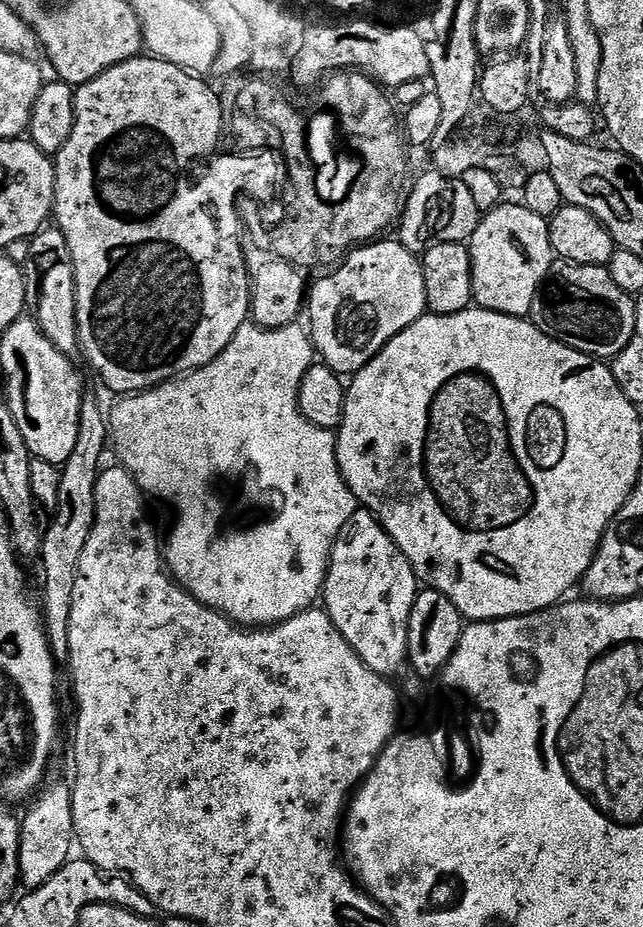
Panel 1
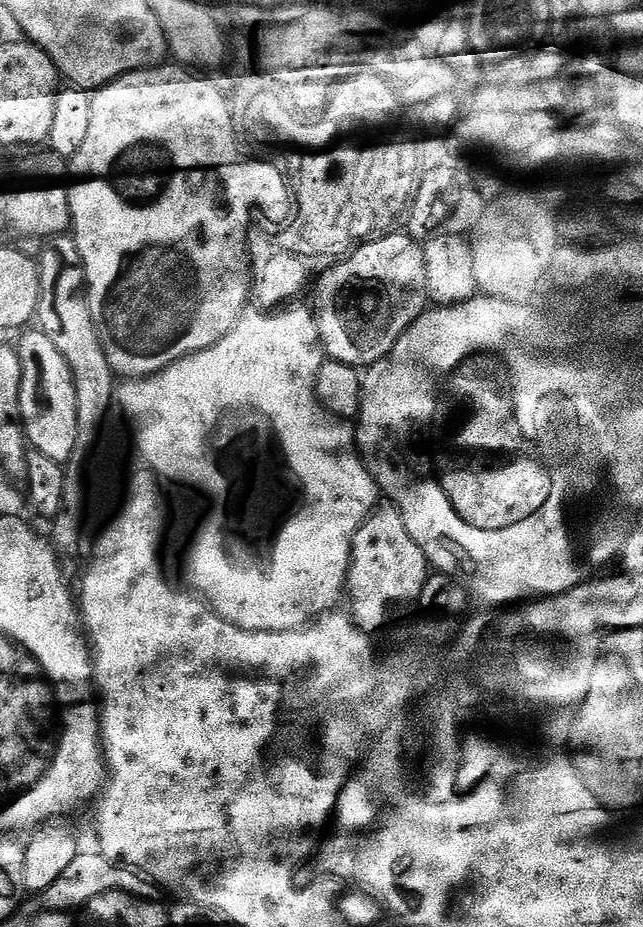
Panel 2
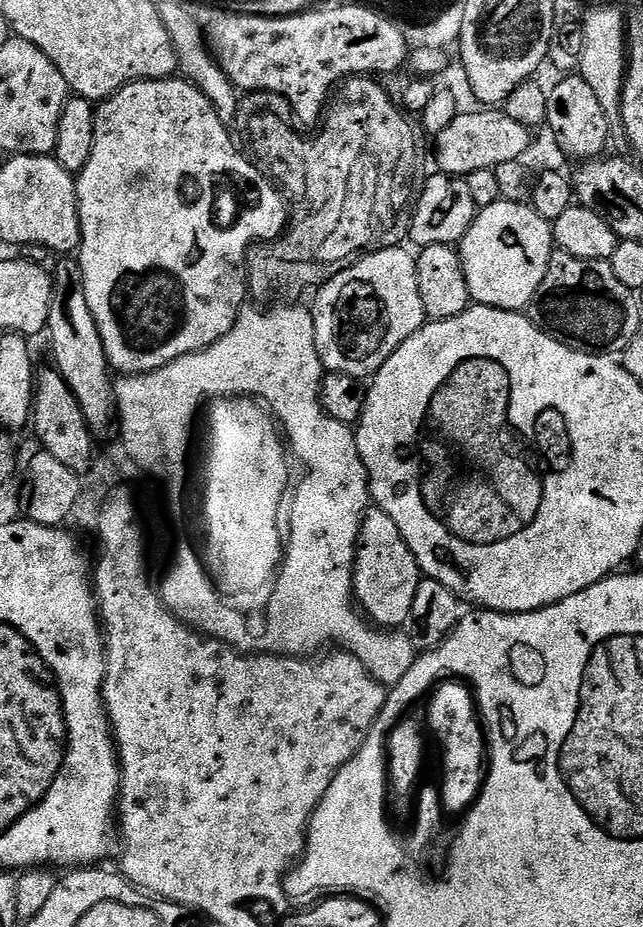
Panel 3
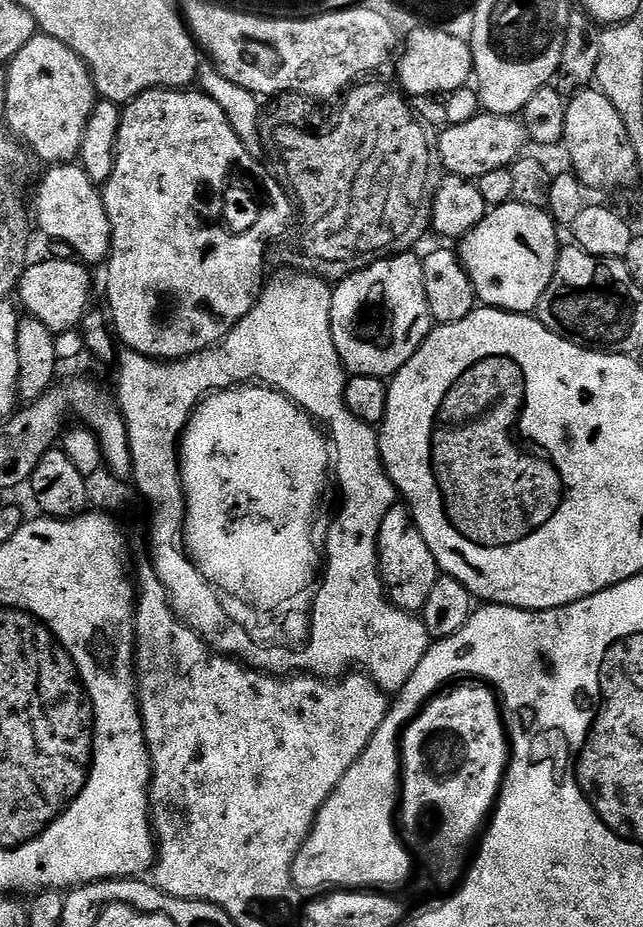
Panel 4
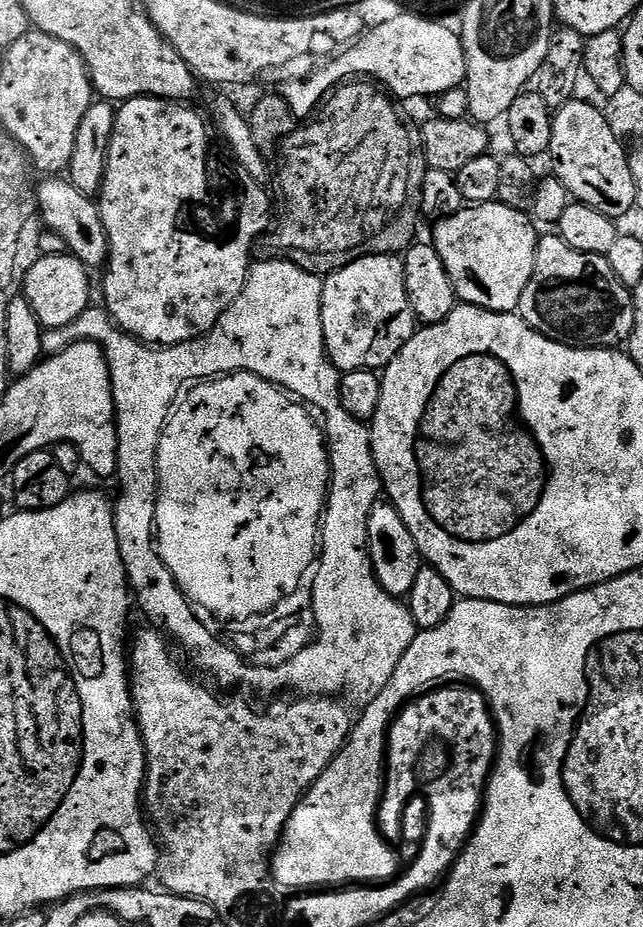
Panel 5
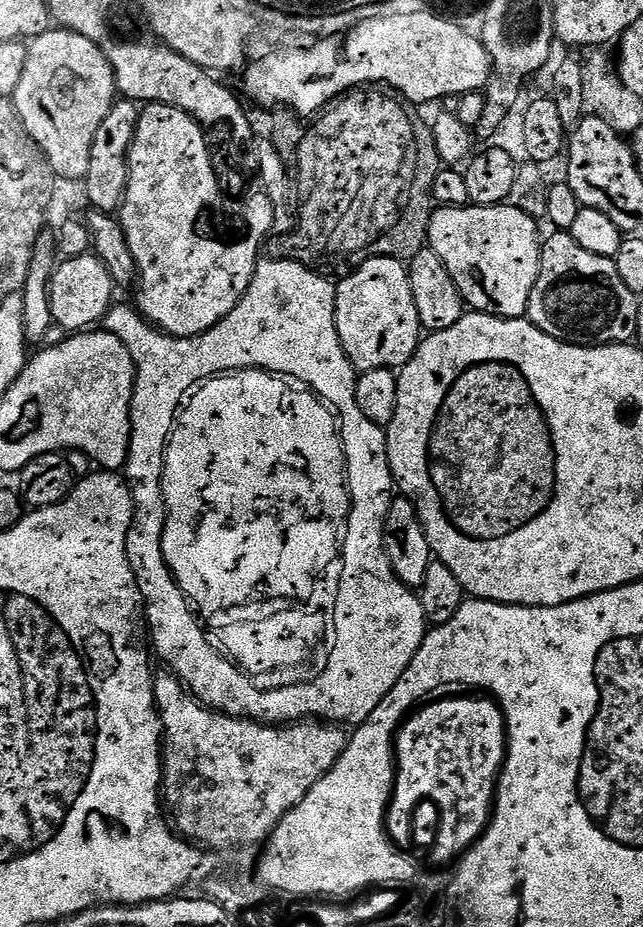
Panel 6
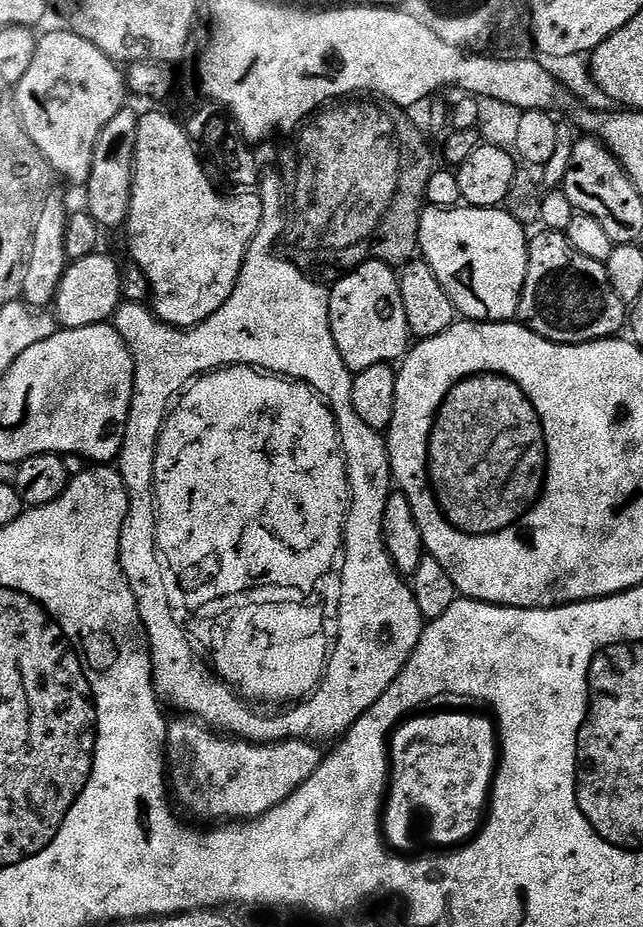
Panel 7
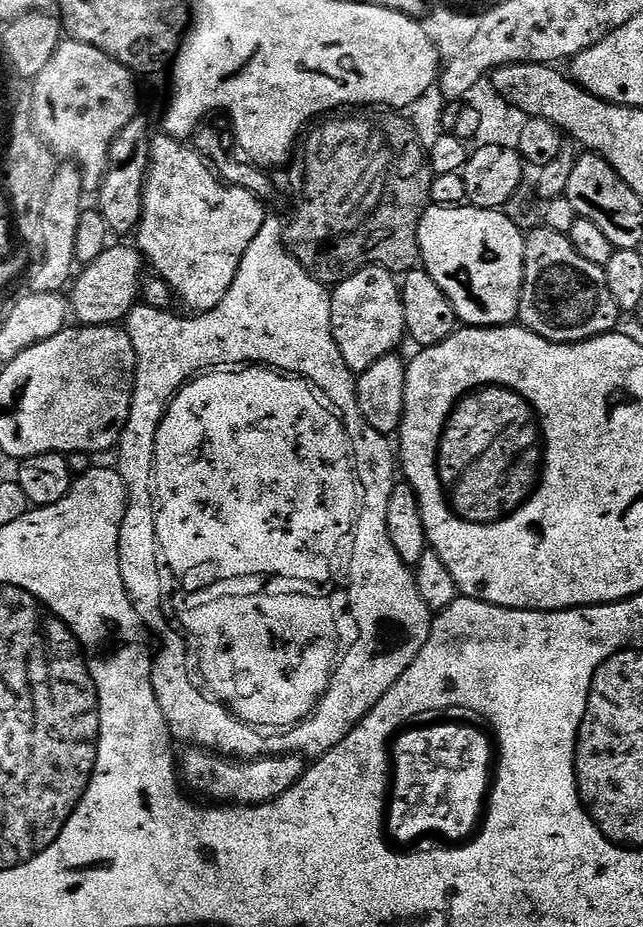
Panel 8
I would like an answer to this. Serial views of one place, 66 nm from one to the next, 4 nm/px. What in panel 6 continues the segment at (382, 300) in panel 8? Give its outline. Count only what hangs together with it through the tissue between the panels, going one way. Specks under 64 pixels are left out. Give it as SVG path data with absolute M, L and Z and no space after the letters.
M370 256L363 263L340 285L335 285L331 303L334 335L353 369L361 373L372 372L375 368L392 370L403 365L416 351L418 321L412 296L397 257Z

